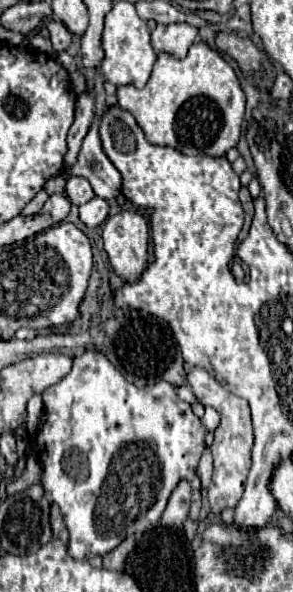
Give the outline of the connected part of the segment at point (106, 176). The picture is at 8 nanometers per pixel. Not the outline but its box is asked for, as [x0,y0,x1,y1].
[64,119,122,199]

